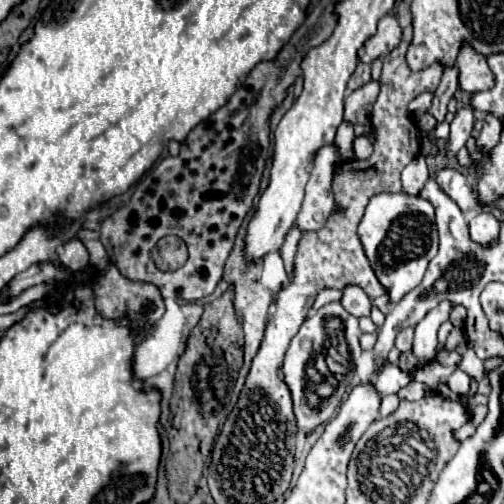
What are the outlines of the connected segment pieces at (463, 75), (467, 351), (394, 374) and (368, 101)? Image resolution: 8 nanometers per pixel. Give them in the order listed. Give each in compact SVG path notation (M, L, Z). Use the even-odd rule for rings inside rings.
M467 42L461 44L455 66L459 70L459 86L465 92L481 92L483 88L491 88L493 76L487 66L487 60L483 54L479 54L473 46Z
M467 342L459 344L457 350L459 350L461 356L463 356L463 360L459 362L459 368L461 368L463 372L467 372L471 378L475 378L475 380L479 382L479 380L485 376L485 364L475 356L473 348L471 348Z
M383 364L383 368L379 370L379 376L375 378L373 386L381 396L387 394L395 394L402 386L407 385L411 378L403 372L399 366L391 366L391 364Z
M369 82L369 84L353 90L351 94L347 94L343 120L353 126L367 124L369 116L371 116L373 102L377 100L377 96L379 96L379 82Z

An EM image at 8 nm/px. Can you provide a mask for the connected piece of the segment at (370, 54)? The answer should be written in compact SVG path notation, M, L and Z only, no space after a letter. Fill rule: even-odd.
M387 14L379 20L377 34L365 42L365 46L359 50L359 60L361 62L373 62L375 58L385 56L391 52L397 44L401 42L401 28L397 24L397 18Z

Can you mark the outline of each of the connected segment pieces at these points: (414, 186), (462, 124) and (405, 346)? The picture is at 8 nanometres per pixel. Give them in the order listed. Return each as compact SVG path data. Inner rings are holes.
M417 156L411 164L405 166L405 170L401 172L401 184L403 184L403 192L405 194L419 194L421 188L425 186L429 172L427 172L427 164L423 156Z
M463 106L461 110L457 110L455 118L451 120L451 132L449 132L449 140L447 140L447 158L455 158L457 152L465 146L465 142L469 140L471 136L471 130L473 130L473 124L475 124L475 118L473 118L473 110Z
M407 328L407 330L403 330L403 332L397 336L397 342L395 342L395 346L397 346L401 352L407 352L407 350L411 350L411 346L413 346L413 328Z

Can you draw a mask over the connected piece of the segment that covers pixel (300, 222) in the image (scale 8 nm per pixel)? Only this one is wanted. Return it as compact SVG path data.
M325 146L317 152L311 178L305 188L303 206L295 222L301 232L323 228L325 220L331 216L335 206L331 182L333 182L337 162L339 162L339 150L335 146Z

